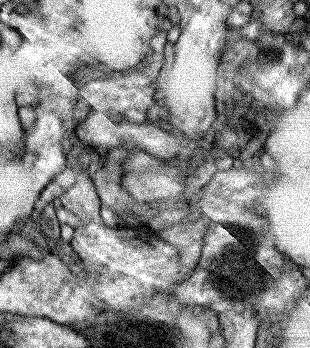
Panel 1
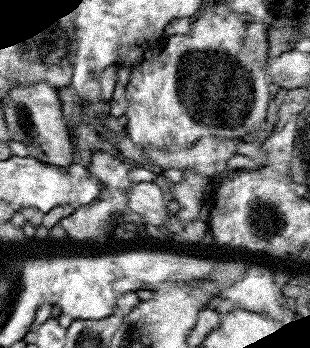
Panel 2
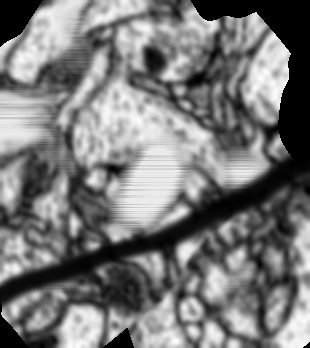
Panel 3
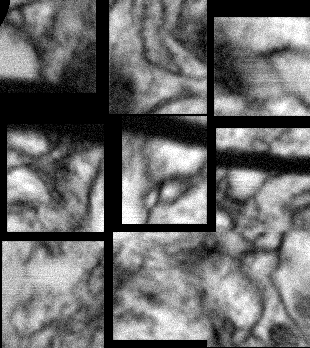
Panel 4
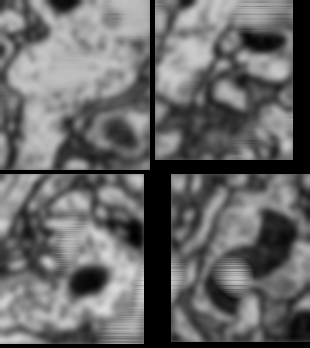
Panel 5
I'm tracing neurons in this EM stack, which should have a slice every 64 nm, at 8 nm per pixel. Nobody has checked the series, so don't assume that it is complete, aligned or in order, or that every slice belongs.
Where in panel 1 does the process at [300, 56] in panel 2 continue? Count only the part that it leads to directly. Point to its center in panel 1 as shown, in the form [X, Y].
[240, 329]

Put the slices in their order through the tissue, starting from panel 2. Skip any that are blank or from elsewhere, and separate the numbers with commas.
2, 5, 1, 4, 3

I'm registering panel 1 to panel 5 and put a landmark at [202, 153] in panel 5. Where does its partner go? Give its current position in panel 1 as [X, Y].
[220, 155]

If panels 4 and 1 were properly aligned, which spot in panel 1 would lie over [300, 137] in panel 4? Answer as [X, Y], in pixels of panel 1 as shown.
[44, 284]

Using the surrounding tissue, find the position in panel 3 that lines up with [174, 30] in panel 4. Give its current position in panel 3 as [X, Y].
[25, 93]

